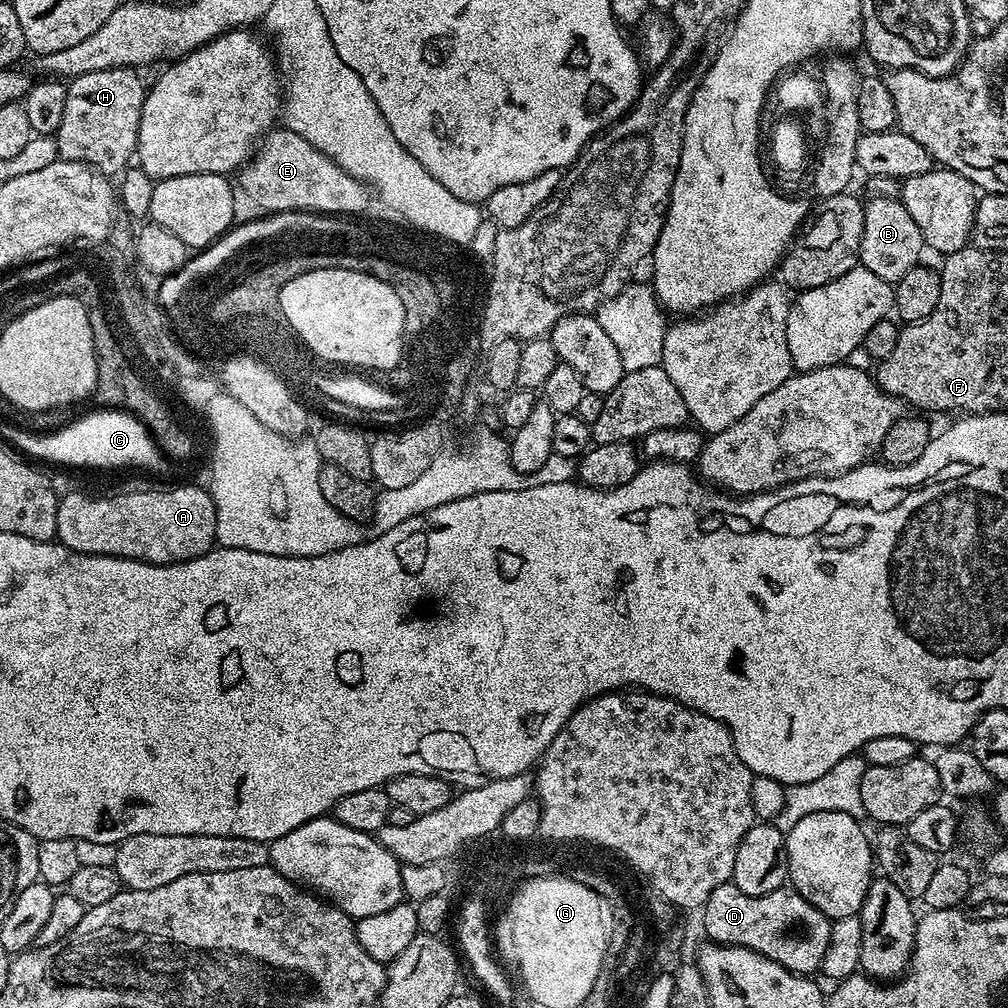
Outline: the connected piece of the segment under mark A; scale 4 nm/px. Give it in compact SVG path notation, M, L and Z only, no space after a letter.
M180 484L177 486L177 488L136 488L133 490L133 492L116 492L113 494L113 496L91 496L91 494L88 492L68 492L65 494L65 496L63 493L63 495L59 497L59 502L60 505L58 506L58 522L56 523L56 540L61 544L65 544L65 546L67 546L70 550L74 550L75 552L85 552L88 556L121 556L127 560L141 560L147 564L181 564L183 560L193 560L202 554L211 552L214 545L216 544L216 507L212 501L212 493L207 487L199 488L199 486L196 484Z

